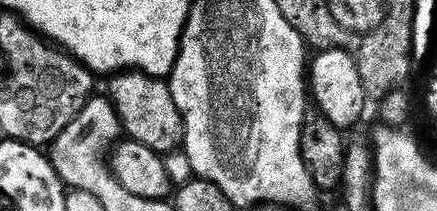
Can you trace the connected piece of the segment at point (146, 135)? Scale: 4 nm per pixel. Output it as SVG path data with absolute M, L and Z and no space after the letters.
M124 70L115 73L109 82L108 97L118 114L118 124L125 137L163 156L169 155L169 150L177 151L182 146L182 118L172 100L169 81L154 78L142 70Z

